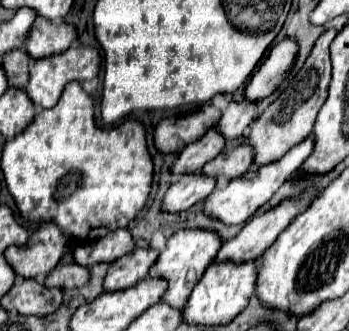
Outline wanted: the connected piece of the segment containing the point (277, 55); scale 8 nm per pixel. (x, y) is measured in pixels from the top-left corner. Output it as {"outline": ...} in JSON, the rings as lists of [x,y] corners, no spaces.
{"outline":[[[283,39],[281,43],[277,43],[269,57],[261,63],[261,67],[253,73],[251,81],[245,87],[245,99],[257,103],[265,97],[269,97],[285,79],[285,73],[289,71],[289,67],[293,65],[295,57],[297,57],[297,43],[293,39]]]}

